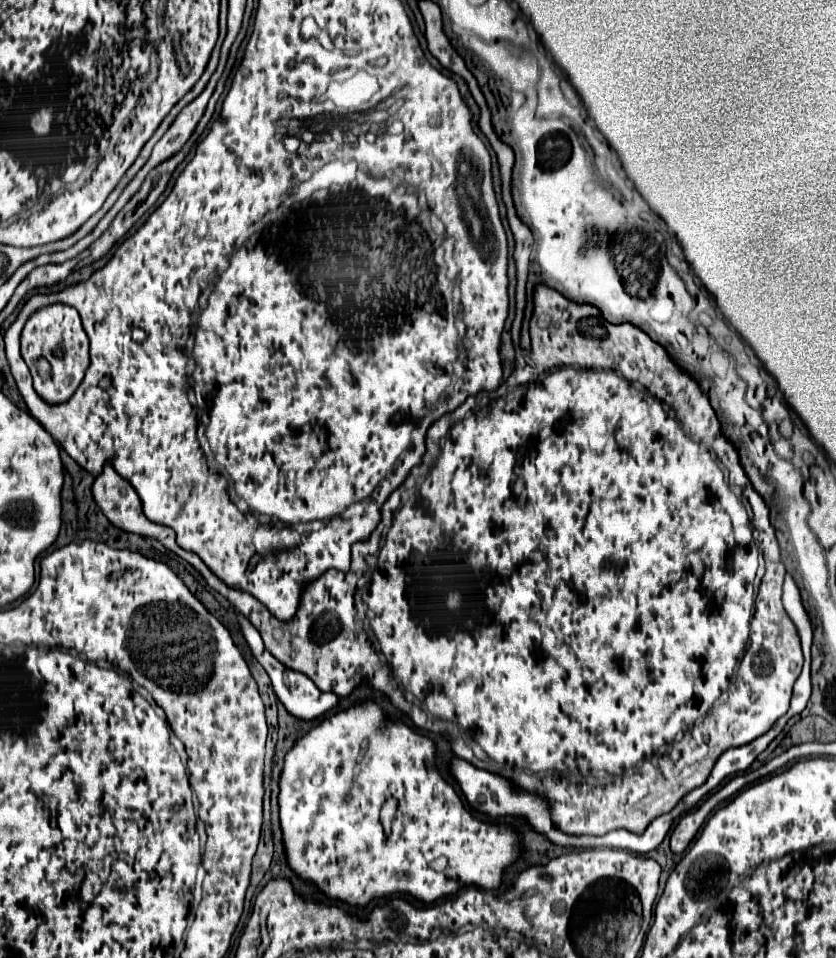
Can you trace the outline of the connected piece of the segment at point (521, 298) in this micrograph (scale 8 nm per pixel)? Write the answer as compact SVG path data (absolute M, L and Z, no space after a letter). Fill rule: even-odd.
M509 204L507 220L509 220L511 232L513 232L513 236L515 236L515 262L517 262L516 312L511 328L512 341L515 348L516 346L521 347L521 324L523 324L522 321L526 306L527 268L529 268L529 254L531 254L533 234L531 234L531 230L521 222L521 218L517 216L513 204Z

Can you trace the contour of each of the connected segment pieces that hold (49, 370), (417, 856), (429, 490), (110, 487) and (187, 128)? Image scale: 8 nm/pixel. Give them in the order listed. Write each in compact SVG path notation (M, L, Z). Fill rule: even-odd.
M63 304L41 308L27 320L23 334L21 334L20 344L21 355L31 373L35 392L47 404L67 402L77 390L77 386L81 384L85 368L89 366L89 338L81 326L79 312ZM59 344L65 350L63 358L53 356L53 348L57 348Z
M373 700L353 704L347 710L325 718L309 732L301 734L295 740L293 748L285 754L279 778L279 820L289 868L301 880L313 882L315 888L327 898L361 908L365 908L375 898L395 894L409 894L429 904L471 884L483 890L497 890L503 882L503 872L523 854L519 834L513 830L511 824L483 822L475 818L471 810L463 804L455 786L447 782L439 772L435 756L437 748L429 736L419 734L415 728L401 720L391 720ZM361 740L367 740L369 746L361 762L361 774L353 784L353 768L357 764ZM349 788L351 800L345 802L343 798ZM389 798L397 798L399 808L391 832L385 834L379 812L383 802ZM439 856L447 856L449 860L443 872L435 872L427 866Z
M541 284L541 286L537 286L537 290L535 290L535 312L533 312L533 318L531 318L531 328L529 328L529 332L531 332L531 350L529 350L529 358L533 358L533 366L535 366L535 368L534 368L534 367L531 367L531 366L530 366L530 365L528 365L528 364L527 364L527 363L526 363L526 361L525 361L525 359L524 359L524 355L522 355L522 356L523 356L523 358L521 358L521 359L522 359L522 371L524 371L524 372L526 372L526 373L525 373L525 378L526 378L526 380L531 380L531 379L533 379L533 378L536 378L536 380L533 380L533 382L527 382L527 384L519 384L519 386L515 386L515 382L513 382L513 380L511 380L511 382L505 382L505 384L503 384L503 386L501 386L501 388L499 388L499 390L497 390L497 392L493 392L493 394L489 394L489 392L487 392L487 394L485 394L485 396L477 396L477 398L475 398L475 400L477 400L477 404L475 404L475 408L473 408L473 412L471 412L471 414L469 414L469 416L467 416L467 418L463 418L463 422L459 422L459 424L455 424L455 426L453 426L453 428L451 428L451 432L449 432L449 436L447 436L447 440L445 440L445 444L443 444L443 448L441 448L441 452L439 452L439 458L437 458L437 464L435 464L435 468L433 468L433 470L431 470L431 474L429 474L429 476L427 476L427 478L425 478L425 482L423 482L423 486L421 486L421 490L419 490L419 496L415 496L415 498L411 498L411 500L409 500L409 504L407 504L407 506L403 506L403 508L401 508L401 510L399 510L399 512L397 512L397 518L393 518L393 515L394 515L394 511L396 511L396 509L397 509L397 510L398 510L398 509L399 509L399 508L400 508L400 507L401 507L401 492L400 492L400 491L398 491L398 490L403 490L403 488L402 488L402 487L403 487L403 484L402 484L402 486L401 486L401 488L398 488L398 489L396 489L396 490L395 490L395 491L394 491L394 492L392 492L392 493L391 493L391 495L390 495L390 496L389 496L389 497L388 497L388 499L387 499L387 501L386 501L386 502L385 502L385 503L384 503L384 504L383 504L383 506L382 506L382 507L381 507L381 516L382 516L382 518L381 518L381 521L380 521L380 523L379 523L379 524L378 524L378 526L377 526L377 527L376 527L376 529L375 529L375 530L374 530L374 531L373 531L373 532L372 532L372 533L371 533L371 535L370 535L370 537L369 537L369 540L367 540L367 542L357 542L357 543L355 543L355 544L354 544L354 545L353 545L353 546L352 546L352 549L351 549L351 566L350 566L350 570L349 570L349 572L339 572L339 570L329 570L329 572L327 572L327 574L323 574L323 576L321 576L321 578L319 578L319 580L315 580L315 582L311 582L311 586L307 586L307 594L303 594L303 602L301 602L301 606L299 606L299 614L295 614L295 618L293 618L293 620L291 620L291 622L285 622L285 634L291 634L291 646L295 646L295 648L293 648L293 670L299 670L299 672L303 672L303 674L307 674L307 676L309 676L309 678L311 678L311 680L313 680L313 682L315 682L315 684L317 684L317 686L319 686L319 690L323 690L323 692L333 692L333 694L337 694L337 696L349 696L349 694L351 694L351 692L353 692L353 688L355 688L355 686L359 686L359 682L361 682L361 678L367 678L367 680L371 680L371 686L373 686L373 688L377 688L377 690L383 690L383 692L385 692L385 694L387 694L387 696L389 696L389 698L391 698L391 700L393 700L393 702L395 702L395 704L397 704L397 708L401 708L401 710L403 710L403 712L407 712L407 714L409 714L409 702L407 702L407 700L405 700L405 696L403 696L403 690L401 690L401 688L399 688L399 686L403 686L403 688L409 688L409 680L411 680L411 676L413 676L413 674L427 674L427 676L429 676L429 678L427 678L427 680L429 680L429 682L427 682L427 688L425 688L425 690L423 690L423 696L425 696L425 708L427 708L427 710L429 710L429 714L431 714L431 716L435 716L435 718L443 718L443 720L455 720L455 722L457 722L457 724L459 724L459 726L463 726L463 728L469 728L469 730L471 730L471 732L473 732L473 734L475 734L475 740L477 740L477 742L479 742L479 744L481 744L481 748L483 748L483 750L485 750L485 752L487 752L487 754L489 754L489 756L491 756L491 758L493 758L493 760L495 760L495 762L499 762L499 764L505 764L505 766L509 766L509 768L503 768L503 766L497 766L497 764L495 764L495 762L491 762L491 760L489 760L489 758L485 758L485 760L481 760L481 758L477 758L477 756L475 756L475 754L473 754L473 748L471 748L471 746L467 746L467 744L461 744L461 746L459 746L459 750L455 750L455 754L457 754L457 756L461 756L461 758L465 758L465 760L467 760L467 762L471 762L471 764L473 764L473 766L477 766L477 768L485 768L485 770L489 770L489 772L497 772L497 774L503 774L503 776L505 776L505 778L511 778L511 780L513 780L513 782L515 782L515 784L517 784L517 786L521 786L521 788L525 788L525 790L531 790L531 792L537 792L537 794L543 794L543 796L547 796L547 798L549 798L549 802L551 802L551 816L553 816L553 818L555 818L555 826L559 826L559 828L561 828L561 830L563 830L563 832L567 832L567 834L593 834L593 836L601 836L601 834L607 834L607 832L611 832L611 830L617 830L617 828L625 828L625 830L631 830L631 832L637 832L637 834L641 834L641 832L643 832L643 830L645 830L645 828L647 828L647 826L649 826L649 822L651 822L651 820L653 820L653 818L657 818L657 816L659 816L659 814L663 814L663 812L671 812L671 810L673 810L673 808L675 808L675 806L677 806L677 802L679 802L679 800L681 800L681 798L683 798L683 796L685 796L685 794L689 794L689 792L691 792L691 790L695 790L695 788L699 788L699 786L701 786L701 784L703 784L703 782L705 782L705 780L707 780L707 778L709 778L709 774L711 774L711 770L713 770L713 766L715 766L715 762L717 762L717 759L718 759L718 758L719 758L719 756L721 756L721 754L722 754L722 753L723 753L723 752L725 752L725 750L727 750L727 748L731 748L731 746L743 746L743 744L747 744L747 742L751 742L751 740L753 740L753 738L759 738L759 736L761 736L761 734L765 734L765 733L766 733L766 732L767 732L767 730L769 730L769 729L770 729L770 728L771 728L771 727L772 727L772 726L773 726L773 725L774 725L774 723L775 723L775 722L777 722L777 720L779 720L779 718L781 718L781 716L783 716L783 714L785 714L785 712L787 712L787 708L789 708L789 700L791 700L791 690L793 690L793 684L795 684L795 680L797 680L797 676L799 676L799 670L801 670L801 666L803 666L803 654L801 654L801 646L799 646L799 636L797 636L797 630L795 630L795 624L793 624L793 622L791 622L791 618L787 618L787 612L785 612L785 608L783 608L783 604L781 604L781 592L783 592L783 580L785 580L785 566L783 566L783 562L781 562L781 560L779 560L779 558L777 558L777 554L773 554L773 552L763 552L763 558L764 558L764 561L765 561L765 566L767 566L767 572L765 572L765 575L764 575L764 576L763 576L763 578L762 578L762 580L757 580L757 581L760 581L760 582L759 582L759 583L756 583L756 581L755 581L755 583L754 583L754 587L755 587L755 591L756 591L756 600L755 600L755 598L753 598L753 580L755 580L755 570L757 570L757 556L759 556L759 554L757 554L757 546L755 546L755 544L753 544L753 534L751 534L751 532L753 532L753 528L751 528L751 522L749 522L749 516L747 516L747 510L745 510L745 508L743 508L743 504L741 504L741 500L739 500L739 498L737 498L737 496L735 496L735 494L733 494L733 492L731 492L731 488L729 488L729 484L735 484L735 486L741 486L741 488L743 488L743 496L745 496L745 498L747 498L747 502L749 502L749 504L751 504L751 510L753 510L753 516L755 516L755 520L769 520L769 508L767 508L767 504L765 504L765 500L763 500L763 498L761 498L761 496L759 496L759 494L757 494L757 492L755 492L755 490L753 490L753 486L751 486L751 482L749 482L749 478L747 478L747 474L745 474L745 472L743 472L743 468L741 468L741 466L739 466L739 460L737 460L737 452L735 452L735 448L733 448L733 446L731 446L731 444L729 444L729 442L727 442L727 440L725 440L725 438L723 438L723 434L721 434L721 428L719 428L719 422L717 422L717 416L715 416L715 412L713 412L713 408L711 408L711 406L709 406L709 400L707 400L707 396L705 396L705 394L703 394L703 392L701 392L701 390L699 390L699 386L697 386L697 382L695 382L695 380L691 380L691 378L689 378L689 376L687 376L687 374L685 374L685 372L681 372L681 370L679 370L679 368L677 368L677 366L675 366L675 364L673 364L673 362L671 362L671 358L669 358L669 356L667 356L667 352L665 352L665 350L663 350L663 348L661 348L661 346L659 346L659 344L655 344L655 342L651 342L651 340L649 340L649 338L647 338L647 334L643 334L643 332L641 332L641 330L639 330L639 328L635 328L635 326L631 326L631 324L609 324L609 322L607 322L607 320L605 320L605 318L603 318L603 316L601 316L601 312L599 312L599 310L597 310L597 308L595 308L595 306L591 306L591 304L577 304L577 302L573 302L573 300L569 300L569 298L565 298L565 296L563 296L563 294L559 294L559 292L555 292L555 290L553 290L553 288L547 288L547 286L543 286L543 284ZM581 324L587 324L587 336L585 336L585 334L583 334L583 330L581 330ZM635 382L639 382L639 384L641 384L641 386L643 386L643 388L645 388L645 390L637 390L637 388L633 388L633 384L635 384ZM709 450L711 450L711 452L713 452L713 454L715 454L715 456L717 456L717 460L719 460L719 462L721 462L721 466L723 466L723 468L725 468L725 470L727 470L727 476L729 476L729 484L727 484L727 480L725 480L725 476L723 476L723 472L721 472L721 468L719 468L719 464L717 464L717 462L715 462L715 460L713 460L713 458L711 458L711 454L709 454ZM392 519L393 519L393 526L391 526L391 530L389 530L389 532L387 532L387 536L385 536L385 546L383 546L383 548L381 548L381 552L379 552L379 550L380 550L380 541L381 541L381 539L382 539L382 535L383 535L383 533L384 533L384 528L389 528L389 525L388 525L388 524L392 524ZM378 552L379 552L379 562L377 562L377 568L375 568L375 570L373 570L373 574L371 574L371 580L369 580L369 584L367 584L367 590L363 590L363 600L365 600L365 602L367 602L367 606L369 606L369 610L367 610L367 618L369 618L369 620L371 620L371 628L373 628L373 632L375 632L375 636L377 636L377 638L379 638L379 642L381 642L381 652L383 652L383 654L385 654L385 658L387 658L387 662L389 662L389 666L391 666L391 668L389 668L389 666L387 666L387 664L381 664L381 660L379 660L379 654L377 654L377 652L375 652L375 648L373 648L373 646L371 646L371 642L369 642L369 636L367 636L367 634L365 634L365 632L363 632L363 626L359 626L359 624L357 624L357 620L355 620L355 616L357 616L357 610L355 610L355 590L357 590L357 580L359 580L359 576L361 576L361 574L363 574L363 572L365 572L365 571L367 571L367 562L365 562L365 558L366 558L366 557L367 557L367 556L368 556L368 555L375 555L375 554L377 554L377 553L378 553ZM739 660L741 660L741 664L739 664L739 668L737 668L737 676L735 676L735 686L729 686L729 689L728 689L728 698L727 698L727 704L725 704L725 728L707 728L707 726L705 726L705 728L703 728L703 726L693 726L693 722L695 722L695 720L697 720L697 718L699 718L699 716L701 716L701 710L709 710L709 708L711 708L711 704L713 704L713 702L715 702L715 700L717 700L717 698L719 698L719 696L721 696L721 694L723 694L723 690L725 690L725 688L727 688L727 684L729 684L729 678L731 678L731 674L733 674L733 670L735 670L735 666L737 666L737 662L739 662ZM681 726L693 726L693 728L691 728L691 730L687 730L687 732L685 732L685 736L683 736L683 738L681 738L681 740L680 740L680 738L677 738L677 739L676 739L676 740L675 740L675 736L677 736L677 734L679 734L679 728L681 728ZM537 772L547 772L547 774L543 774L543 778L539 778L539 776L537 776Z
M111 464L105 466L105 470L97 476L97 480L93 482L93 496L95 496L95 502L101 506L103 514L109 518L109 522L119 528L119 530L125 530L125 532L131 532L131 534L137 534L137 536L145 536L145 538L155 538L159 540L165 548L171 548L171 552L175 552L175 538L173 538L173 532L167 528L167 526L161 526L161 524L155 524L151 520L147 520L147 516L143 514L141 510L141 500L135 492L135 488L125 480L121 478Z
M201 96L197 100L193 100L189 106L185 106L179 116L175 118L175 122L171 124L171 128L167 130L167 134L157 142L157 146L153 148L153 154L149 158L149 162L141 168L141 172L147 176L155 166L159 166L161 162L169 160L173 154L177 154L185 142L191 138L191 134L195 132L205 108L207 108L209 100L201 100Z

